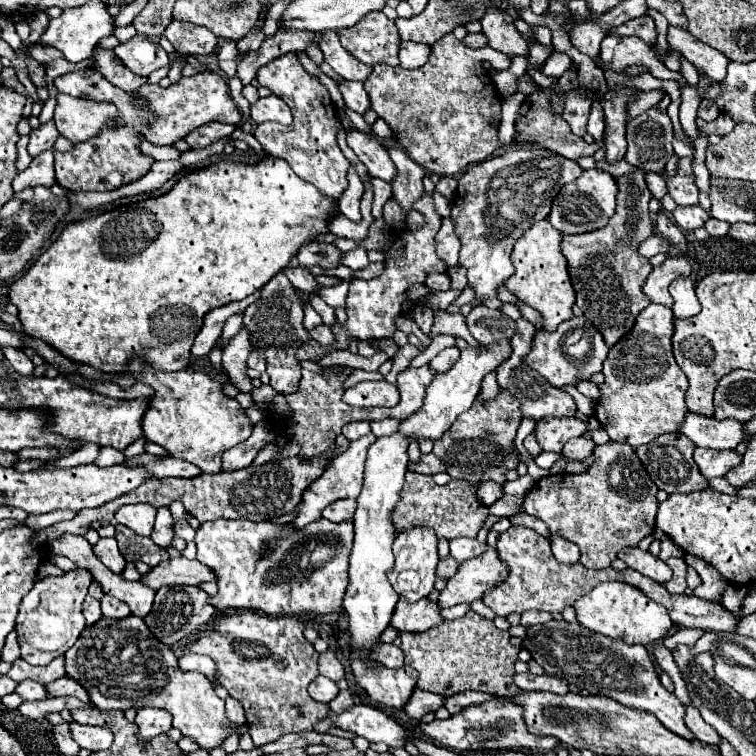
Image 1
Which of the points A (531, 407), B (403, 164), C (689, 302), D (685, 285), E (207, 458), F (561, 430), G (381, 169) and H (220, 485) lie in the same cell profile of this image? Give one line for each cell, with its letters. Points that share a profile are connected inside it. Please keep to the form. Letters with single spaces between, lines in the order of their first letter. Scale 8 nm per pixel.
A
B
C D
E
F
G
H

